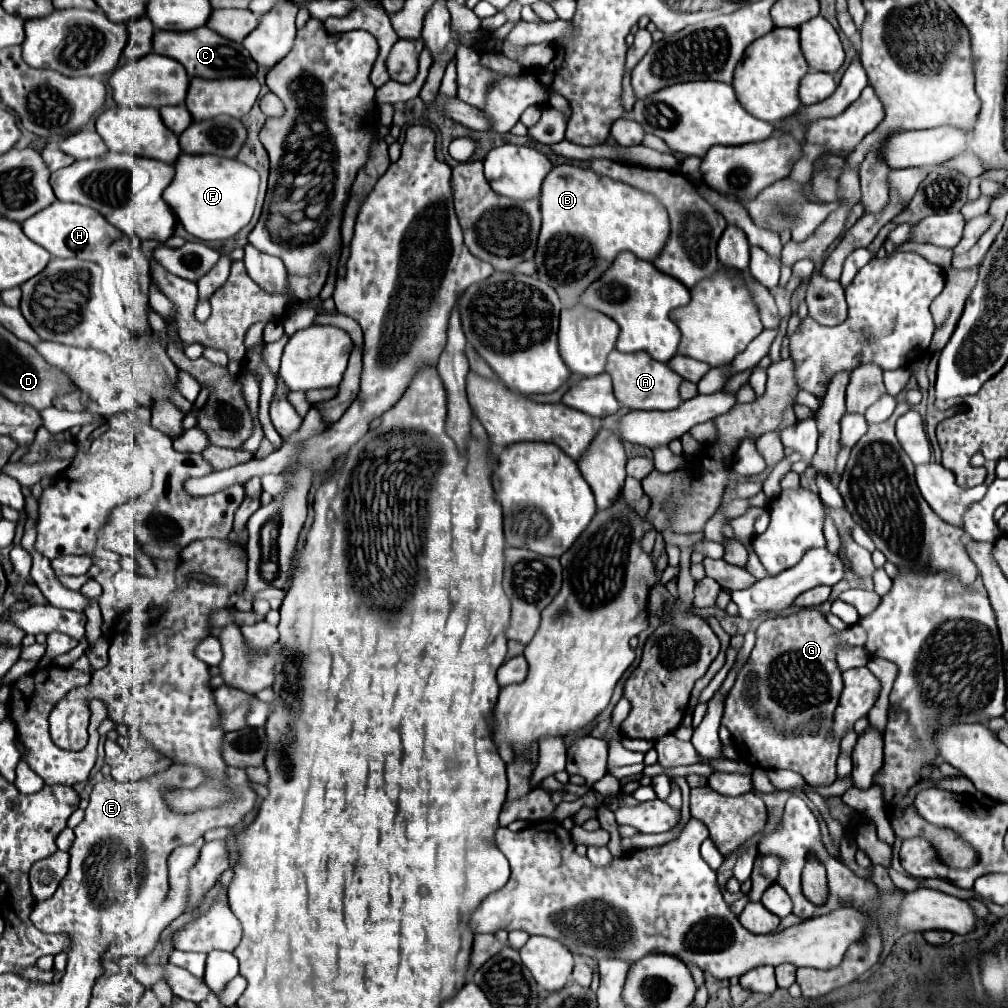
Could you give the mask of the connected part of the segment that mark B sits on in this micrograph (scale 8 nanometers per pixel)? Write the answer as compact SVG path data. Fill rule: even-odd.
M556 165L544 179L540 191L542 229L538 237L538 277L556 289L570 307L580 293L606 271L620 251L632 251L650 261L668 241L670 219L662 203L648 191L616 181L576 165Z

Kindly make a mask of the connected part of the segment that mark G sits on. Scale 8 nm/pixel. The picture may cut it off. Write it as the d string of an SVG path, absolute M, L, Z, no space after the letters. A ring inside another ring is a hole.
M800 609L798 613L786 617L766 619L756 633L756 645L748 657L748 661L738 671L736 683L730 689L726 703L722 725L732 733L734 749L740 759L750 763L752 767L766 769L792 769L800 773L808 785L832 785L836 781L836 757L840 753L840 743L832 735L834 709L838 705L842 693L842 671L836 663L836 653L840 647L864 647L866 631L860 623L846 627L844 631L834 631L826 617L818 609ZM792 743L808 745L808 753L804 749L796 753Z

